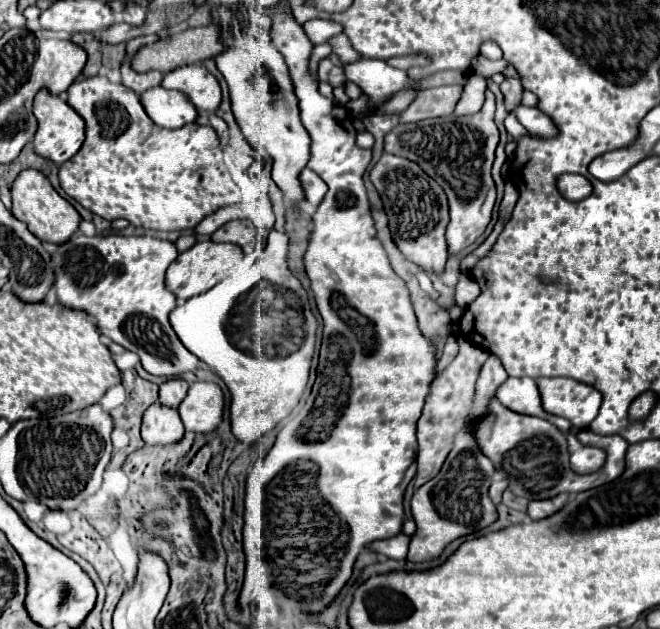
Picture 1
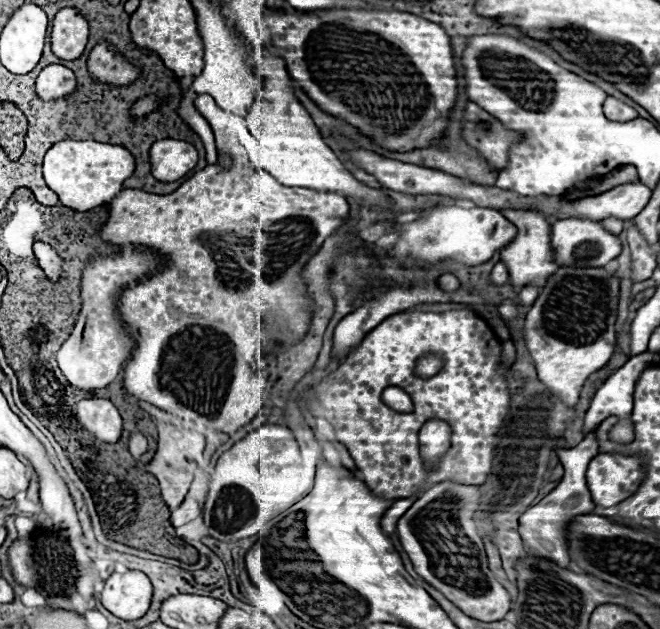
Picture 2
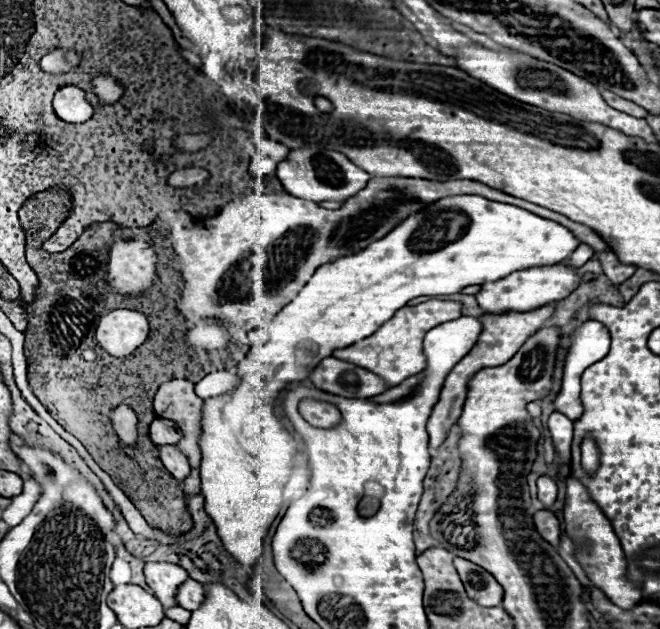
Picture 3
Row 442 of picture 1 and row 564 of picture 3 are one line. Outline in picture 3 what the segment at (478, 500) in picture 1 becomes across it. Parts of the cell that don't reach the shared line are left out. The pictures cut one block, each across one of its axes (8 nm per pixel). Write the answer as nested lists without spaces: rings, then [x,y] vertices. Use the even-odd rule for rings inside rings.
[[[454,558],[454,566],[460,574],[460,580],[462,580],[468,596],[474,602],[478,602],[480,606],[486,606],[486,608],[502,604],[504,592],[492,574],[488,574],[484,568],[480,568],[474,562],[468,562],[464,558]]]

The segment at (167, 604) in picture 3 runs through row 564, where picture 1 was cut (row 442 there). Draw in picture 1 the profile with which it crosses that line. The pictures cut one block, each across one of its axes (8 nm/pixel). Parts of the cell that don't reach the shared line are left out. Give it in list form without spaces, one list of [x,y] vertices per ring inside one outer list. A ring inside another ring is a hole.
[[[158,402],[148,408],[142,420],[142,440],[148,446],[176,444],[184,436],[184,424],[176,410],[160,406]]]

